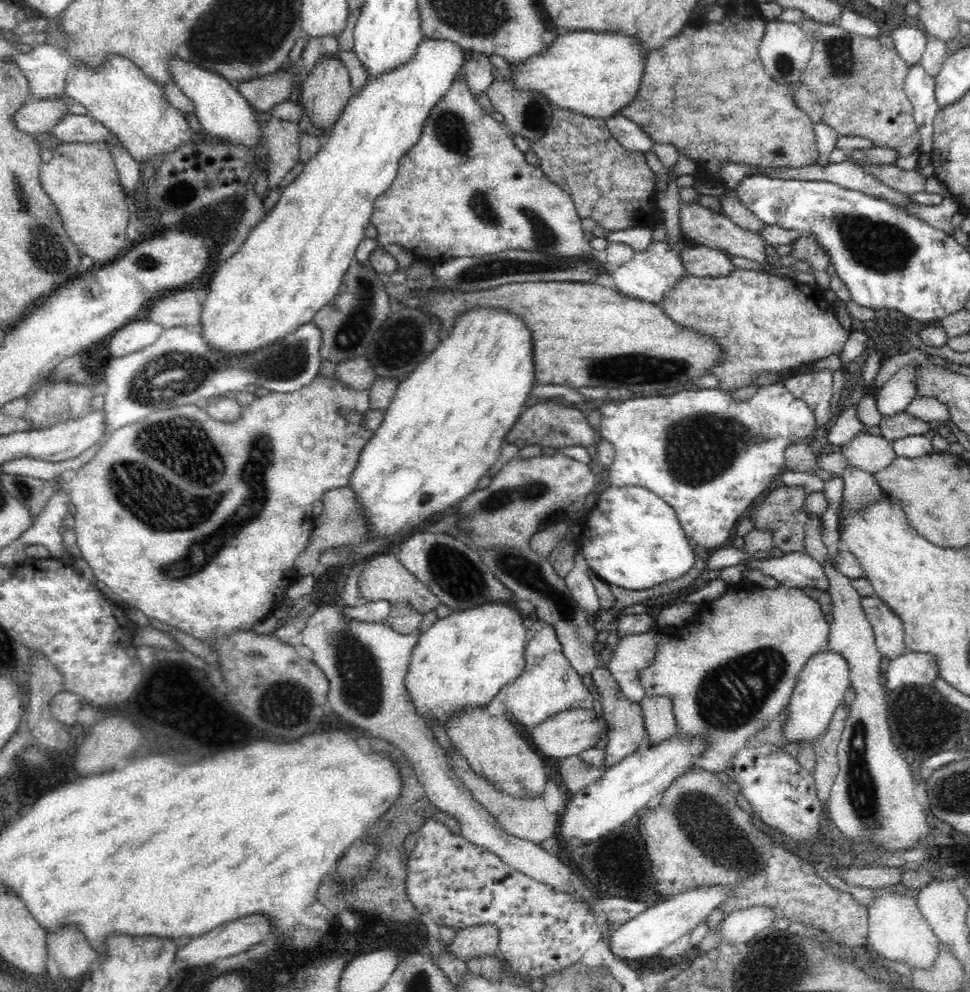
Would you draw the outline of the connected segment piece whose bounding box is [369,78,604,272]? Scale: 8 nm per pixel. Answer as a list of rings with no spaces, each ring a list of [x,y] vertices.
[[[455,79],[450,89],[436,102],[436,106],[430,110],[418,142],[414,146],[410,146],[401,158],[398,158],[398,168],[396,176],[392,184],[388,187],[386,192],[383,192],[374,202],[373,210],[369,218],[369,223],[374,225],[377,230],[377,244],[378,247],[388,246],[388,244],[399,244],[404,247],[413,258],[426,264],[430,267],[435,267],[440,263],[448,262],[448,260],[460,257],[483,257],[488,255],[495,255],[504,251],[534,251],[540,250],[542,254],[550,254],[557,259],[574,258],[576,261],[592,261],[598,265],[598,269],[604,272],[604,265],[600,261],[596,261],[600,254],[593,251],[589,241],[584,239],[584,233],[580,227],[580,217],[576,214],[574,208],[574,201],[569,194],[564,193],[558,185],[550,183],[546,179],[546,174],[540,169],[540,166],[534,166],[526,163],[525,155],[514,145],[513,137],[505,130],[505,128],[498,123],[493,117],[488,115],[477,103],[473,94],[467,88],[464,81]]]

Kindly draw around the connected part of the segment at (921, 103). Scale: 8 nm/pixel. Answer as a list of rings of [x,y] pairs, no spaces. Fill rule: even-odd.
[[[921,63],[908,69],[905,78],[905,96],[913,108],[913,117],[921,136],[919,151],[932,152],[934,137],[933,124],[939,111],[935,97],[935,77],[930,76]]]

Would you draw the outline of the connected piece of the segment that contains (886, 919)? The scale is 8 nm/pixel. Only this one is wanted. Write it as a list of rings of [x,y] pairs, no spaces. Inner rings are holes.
[[[884,890],[867,910],[871,948],[880,958],[906,964],[910,972],[914,969],[930,970],[937,957],[940,943],[925,916],[919,913],[916,898]]]

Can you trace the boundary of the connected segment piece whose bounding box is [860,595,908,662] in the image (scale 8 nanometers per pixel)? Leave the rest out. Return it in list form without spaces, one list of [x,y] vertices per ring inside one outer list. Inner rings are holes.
[[[872,595],[861,598],[860,607],[868,623],[872,625],[880,660],[888,658],[890,662],[908,651],[904,642],[905,632],[902,621],[894,616],[880,597]]]

